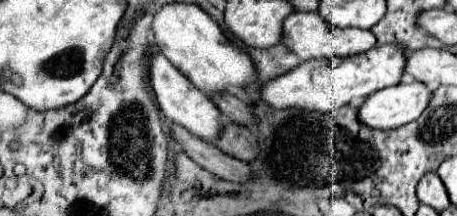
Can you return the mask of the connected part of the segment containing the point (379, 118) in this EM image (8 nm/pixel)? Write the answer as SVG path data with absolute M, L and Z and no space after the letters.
M420 81L398 83L372 93L358 109L358 119L374 129L396 129L422 115L432 91Z

